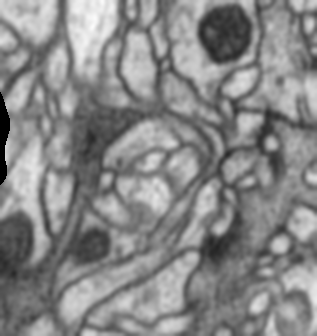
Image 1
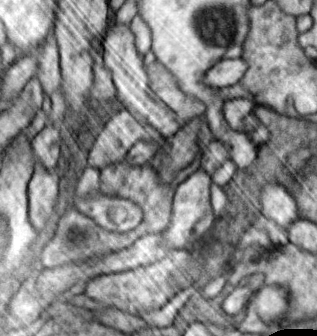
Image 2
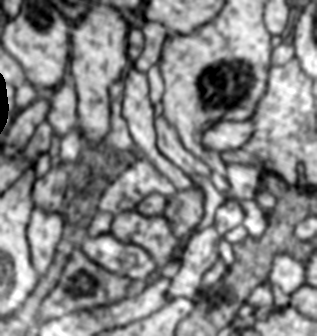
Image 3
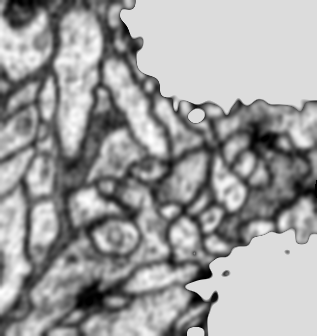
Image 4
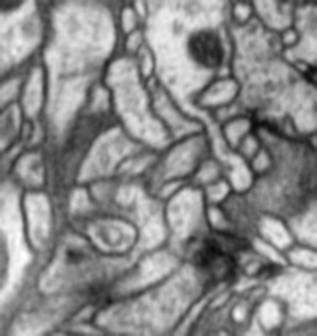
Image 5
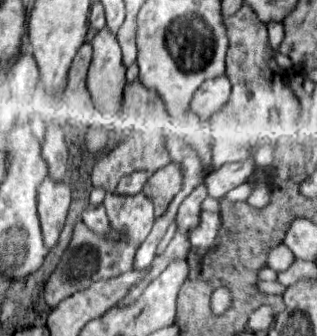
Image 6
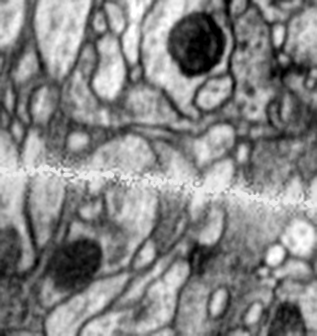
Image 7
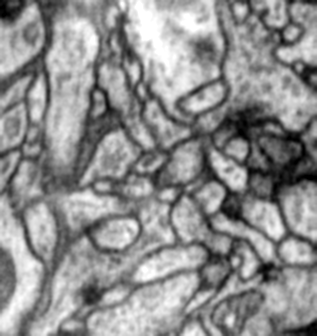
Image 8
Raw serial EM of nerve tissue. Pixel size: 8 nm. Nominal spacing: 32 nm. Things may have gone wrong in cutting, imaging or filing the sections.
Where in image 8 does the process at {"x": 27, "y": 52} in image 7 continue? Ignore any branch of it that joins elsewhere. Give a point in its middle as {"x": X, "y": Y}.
{"x": 37, "y": 96}

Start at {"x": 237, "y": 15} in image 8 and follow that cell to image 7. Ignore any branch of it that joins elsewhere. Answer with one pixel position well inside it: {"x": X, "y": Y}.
{"x": 240, "y": 3}

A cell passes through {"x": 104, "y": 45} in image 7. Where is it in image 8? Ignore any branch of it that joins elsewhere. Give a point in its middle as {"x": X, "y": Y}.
{"x": 112, "y": 80}

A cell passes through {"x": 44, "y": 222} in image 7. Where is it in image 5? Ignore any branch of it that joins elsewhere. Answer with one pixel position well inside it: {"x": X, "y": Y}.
{"x": 38, "y": 207}

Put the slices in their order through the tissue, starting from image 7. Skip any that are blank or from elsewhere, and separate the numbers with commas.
7, 6, 1, 3, 2, 5, 4, 8

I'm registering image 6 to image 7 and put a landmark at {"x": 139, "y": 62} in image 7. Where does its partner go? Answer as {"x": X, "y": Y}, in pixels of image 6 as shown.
{"x": 135, "y": 57}

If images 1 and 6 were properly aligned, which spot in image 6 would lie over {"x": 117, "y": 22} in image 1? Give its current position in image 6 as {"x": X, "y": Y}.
{"x": 85, "y": 33}

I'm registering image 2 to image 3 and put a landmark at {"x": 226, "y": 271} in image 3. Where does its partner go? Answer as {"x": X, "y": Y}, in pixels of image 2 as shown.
{"x": 216, "y": 217}

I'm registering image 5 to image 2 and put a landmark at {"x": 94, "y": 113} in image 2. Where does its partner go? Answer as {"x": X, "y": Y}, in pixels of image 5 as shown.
{"x": 81, "y": 131}

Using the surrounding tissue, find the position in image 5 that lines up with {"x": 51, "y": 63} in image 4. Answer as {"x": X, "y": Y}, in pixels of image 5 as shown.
{"x": 40, "y": 55}

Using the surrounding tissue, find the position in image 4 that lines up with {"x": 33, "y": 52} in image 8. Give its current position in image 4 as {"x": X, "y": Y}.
{"x": 43, "y": 59}

